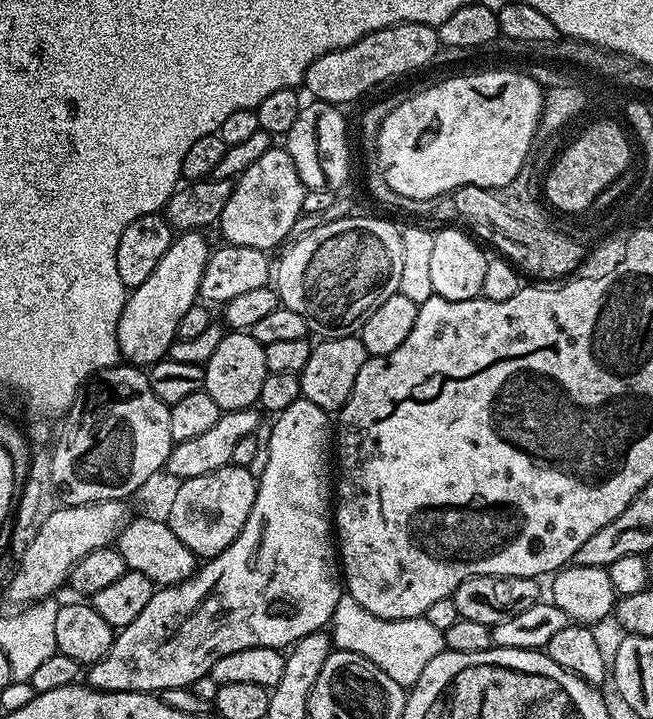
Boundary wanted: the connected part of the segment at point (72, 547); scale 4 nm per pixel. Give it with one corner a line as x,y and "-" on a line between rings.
100,500
97,504
73,504
71,506
57,506
50,518
42,525
42,530
34,537
27,547
26,552
18,557
20,564
16,568
16,573
12,576
12,581
8,584
8,600
12,606
27,606
35,604
38,600
47,600
57,595
56,591
60,587
69,583
72,568
74,565
94,550
106,548
116,543
116,537
121,530
128,525
130,513
129,505
123,500

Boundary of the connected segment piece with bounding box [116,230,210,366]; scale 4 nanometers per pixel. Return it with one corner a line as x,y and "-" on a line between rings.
203,231
181,232
162,254
158,266
142,286
131,289
128,301
118,318
116,337
121,357
133,366
151,366
165,359
176,338
178,322
182,322
186,310
198,302
202,270
210,255
208,240

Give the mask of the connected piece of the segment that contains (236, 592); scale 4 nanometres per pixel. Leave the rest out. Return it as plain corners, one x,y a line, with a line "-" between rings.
303,398
290,402
286,410
282,410
274,422
271,421
270,442
263,457
264,469
258,472
256,497
254,506
250,510
250,518
246,518
246,526
217,556
205,559
196,569
196,575
180,584
170,584
153,591
150,602
142,609
142,614
130,622
130,626
119,629
115,633
110,650
101,660
91,665
86,672
87,687
97,688
103,692
150,692
158,694
167,688
187,688
198,678
211,673
214,662
218,658
226,658
226,654
234,654
234,650
246,650
254,646
287,649
297,640
306,638
312,632
321,631
331,621
334,610
338,606
342,595
342,568
338,563
338,548
334,543
334,424
329,413
322,410
322,406
314,406
314,402

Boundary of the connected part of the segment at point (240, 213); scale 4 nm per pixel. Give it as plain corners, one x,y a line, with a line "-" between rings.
274,146
266,150
266,154
262,154
262,158
237,176
233,183
230,199
220,215
221,241
234,246
254,246
254,250
263,252
279,249
293,235
292,227
302,217
305,191
287,147

